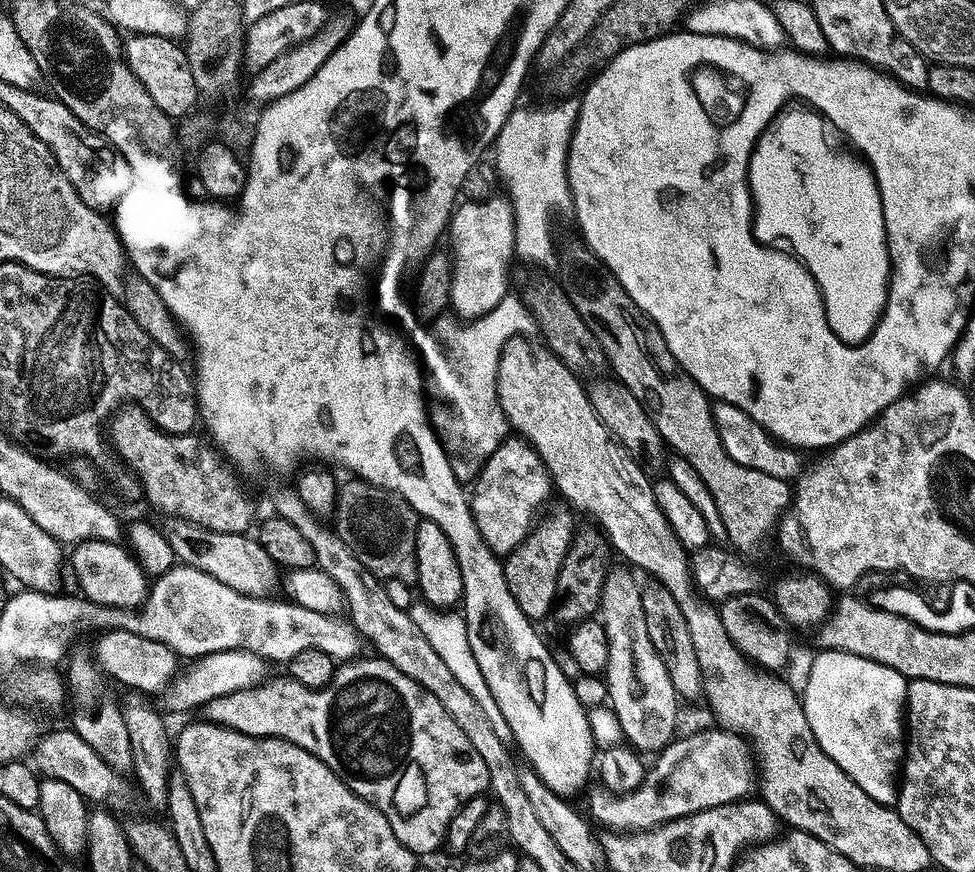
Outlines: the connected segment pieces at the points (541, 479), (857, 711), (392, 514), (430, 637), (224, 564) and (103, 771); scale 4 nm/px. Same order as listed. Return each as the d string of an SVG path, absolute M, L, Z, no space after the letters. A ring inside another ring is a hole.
M514 436L481 465L475 484L470 499L479 533L496 556L506 558L531 536L536 513L554 494L552 476L532 445Z
M821 651L820 657L808 672L808 685L802 688L802 699L810 730L818 738L818 746L826 750L874 802L895 805L898 800L898 781L902 776L902 765L906 759L906 709L908 707L909 679L897 670L878 662L856 657L844 652Z
M359 478L349 479L339 487L334 513L336 534L349 540L352 553L382 582L400 581L415 587L419 583L417 532L420 516L400 496L375 487Z
M423 602L413 603L408 613L414 624L418 626L418 630L422 631L423 637L430 642L430 646L434 647L434 652L453 671L454 678L473 695L475 702L485 711L486 718L490 720L498 738L502 739L504 743L513 743L513 731L507 728L506 718L503 717L502 710L499 709L498 702L495 701L494 694L491 693L486 684L486 678L483 677L482 670L475 661L474 652L470 649L469 628L463 615L437 610Z
M180 518L169 519L166 523L164 533L179 563L200 570L235 592L254 599L271 599L279 584L281 587L279 565L262 549L257 539L245 534L208 531Z
M75 729L58 730L47 736L43 735L32 751L33 769L45 779L66 782L68 786L82 794L85 800L110 800L118 808L132 808L138 798L138 788L131 779L115 772L92 746L87 746L85 740Z

